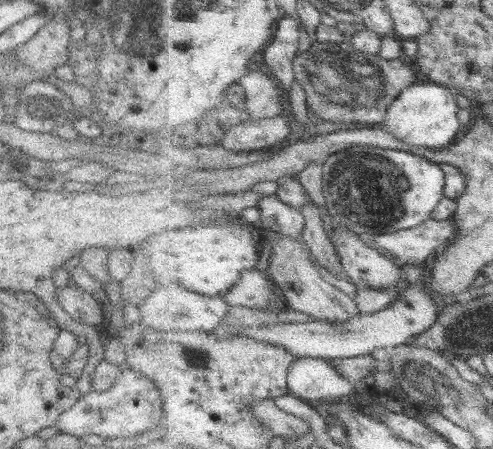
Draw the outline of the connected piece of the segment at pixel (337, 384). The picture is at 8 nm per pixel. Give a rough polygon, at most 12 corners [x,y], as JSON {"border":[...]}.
{"border":[[296,360],[290,393],[316,405],[355,394],[330,360]]}

